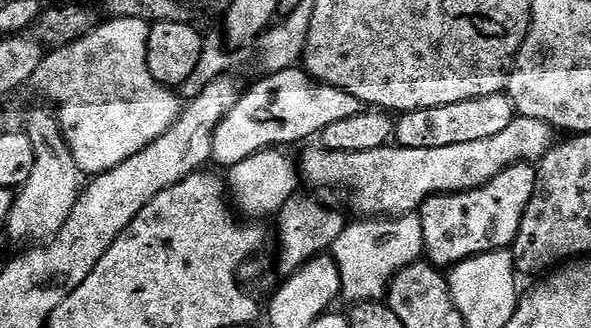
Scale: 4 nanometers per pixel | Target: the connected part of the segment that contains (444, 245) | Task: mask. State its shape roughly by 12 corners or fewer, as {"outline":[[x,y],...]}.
{"outline":[[515,164],[418,213],[427,263],[511,249],[535,167]]}

